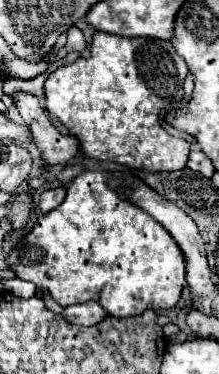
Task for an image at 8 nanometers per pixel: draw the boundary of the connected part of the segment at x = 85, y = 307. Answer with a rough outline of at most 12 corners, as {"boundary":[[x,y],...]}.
{"boundary":[[93,300],[63,308],[63,318],[95,326],[107,312]]}

